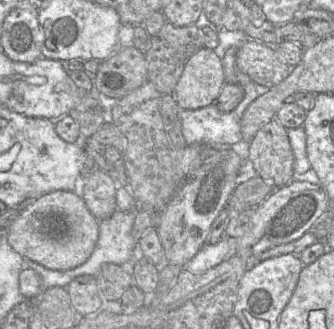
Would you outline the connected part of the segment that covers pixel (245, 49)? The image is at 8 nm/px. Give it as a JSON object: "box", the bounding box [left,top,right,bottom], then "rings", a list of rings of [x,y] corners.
{"box":[236,40,292,89],"rings":[[[256,40],[241,45],[236,65],[252,81],[269,89],[286,79],[292,71],[273,47]]]}

